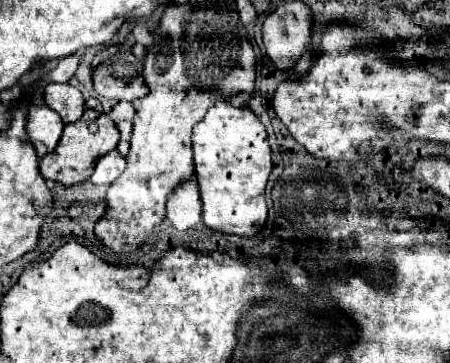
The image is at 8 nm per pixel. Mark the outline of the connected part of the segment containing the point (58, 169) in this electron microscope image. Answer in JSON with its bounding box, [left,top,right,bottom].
[39,110,119,186]

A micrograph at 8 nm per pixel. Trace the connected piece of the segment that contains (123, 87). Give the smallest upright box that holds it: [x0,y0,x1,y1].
[95,66,147,98]

